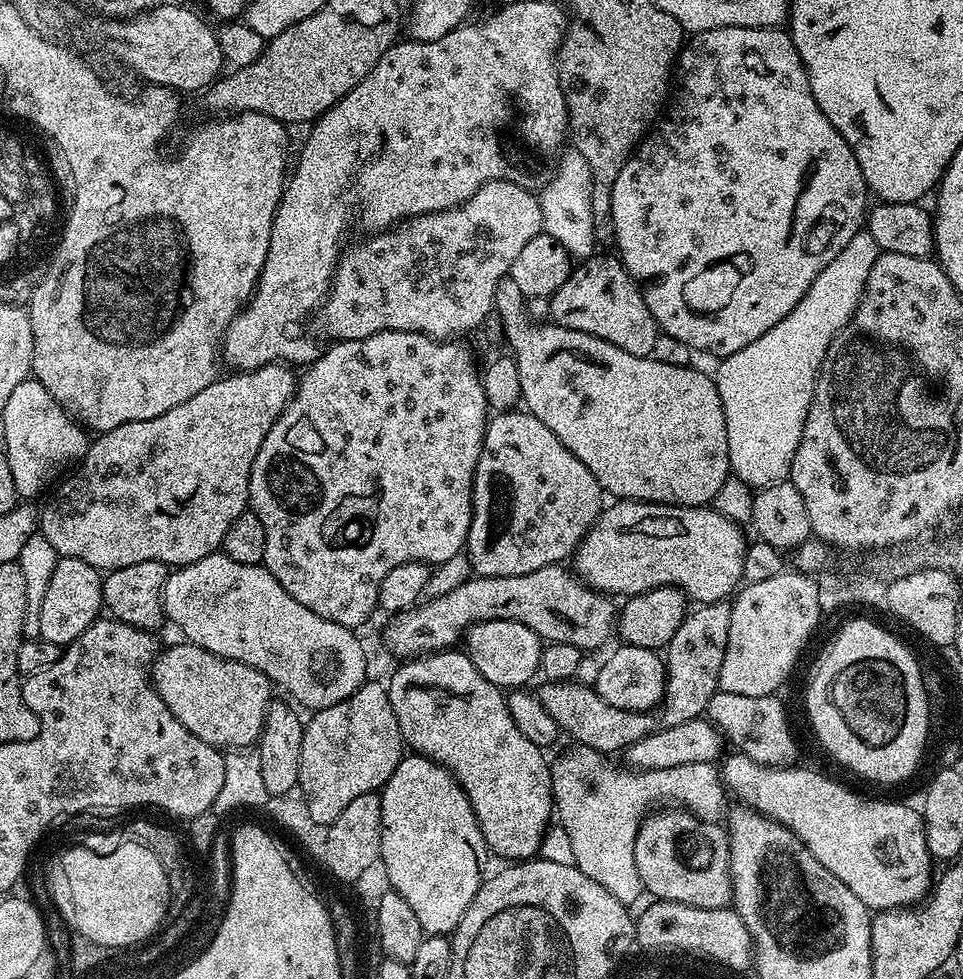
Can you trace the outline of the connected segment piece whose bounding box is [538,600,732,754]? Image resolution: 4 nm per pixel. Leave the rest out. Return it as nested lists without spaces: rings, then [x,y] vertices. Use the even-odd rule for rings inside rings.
[[[719,600],[713,604],[701,604],[693,607],[685,615],[682,626],[674,630],[674,638],[670,638],[666,649],[666,679],[664,682],[664,698],[658,707],[650,712],[627,712],[618,706],[610,706],[596,693],[595,687],[584,682],[544,682],[538,688],[538,695],[542,706],[550,710],[550,718],[558,722],[561,733],[573,736],[577,745],[585,748],[593,748],[596,752],[605,754],[623,753],[624,749],[630,747],[634,742],[646,738],[657,728],[669,728],[678,726],[678,722],[690,722],[701,719],[708,711],[710,698],[720,686],[720,675],[722,674],[722,658],[726,658],[726,638],[730,634],[730,614],[732,605],[728,600]]]

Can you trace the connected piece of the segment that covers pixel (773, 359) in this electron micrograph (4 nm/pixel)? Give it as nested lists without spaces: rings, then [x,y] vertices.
[[[861,230],[846,242],[846,246],[814,278],[810,290],[802,294],[802,302],[778,322],[778,326],[770,326],[762,338],[754,338],[750,346],[742,346],[734,354],[723,357],[714,371],[716,389],[722,398],[722,410],[726,418],[726,442],[730,450],[730,472],[733,477],[741,479],[753,490],[759,490],[789,479],[794,454],[802,442],[802,430],[806,426],[806,414],[810,410],[810,402],[814,394],[816,379],[820,377],[820,367],[826,358],[826,350],[830,342],[852,320],[856,307],[866,286],[866,278],[870,278],[870,270],[881,254],[880,247],[867,230]]]

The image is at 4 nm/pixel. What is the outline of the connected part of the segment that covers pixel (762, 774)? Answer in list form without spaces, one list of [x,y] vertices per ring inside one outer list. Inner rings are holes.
[[[732,754],[722,764],[722,779],[727,791],[737,796],[741,805],[763,812],[771,820],[789,828],[802,843],[870,910],[886,908],[907,908],[916,906],[929,895],[934,884],[934,861],[926,846],[924,817],[908,804],[895,804],[892,800],[867,800],[848,788],[843,788],[836,780],[823,776],[820,772],[811,772],[808,768],[785,766],[771,768],[754,762],[739,754]]]

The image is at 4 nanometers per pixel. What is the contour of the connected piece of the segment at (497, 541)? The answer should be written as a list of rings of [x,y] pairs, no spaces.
[[[527,410],[497,411],[489,419],[488,429],[484,432],[482,450],[478,454],[478,466],[474,470],[474,478],[472,479],[472,517],[470,518],[470,534],[466,545],[466,555],[469,562],[472,563],[473,573],[490,578],[510,578],[518,574],[534,574],[534,570],[542,570],[542,566],[564,562],[567,556],[569,559],[575,553],[576,547],[592,528],[592,523],[598,519],[605,504],[606,493],[601,488],[598,478],[594,478],[592,471],[572,451],[566,446],[562,446],[562,442],[556,437],[554,430],[550,430],[550,426],[538,422],[538,418],[534,418],[532,413]]]

